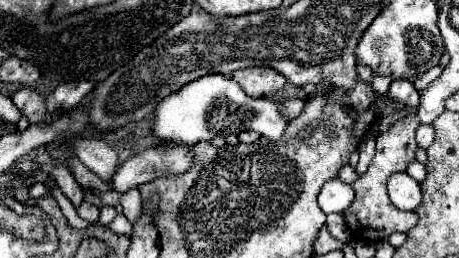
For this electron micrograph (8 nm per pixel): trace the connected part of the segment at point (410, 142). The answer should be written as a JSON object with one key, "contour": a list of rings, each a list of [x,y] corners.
{"contour":[[[407,114],[405,118],[397,120],[391,124],[391,128],[387,132],[381,132],[377,136],[377,148],[375,148],[375,156],[367,168],[367,172],[363,176],[359,176],[359,180],[353,182],[353,190],[355,190],[355,200],[353,204],[343,212],[345,224],[351,230],[351,236],[357,240],[379,240],[379,238],[387,238],[393,232],[409,232],[409,228],[413,228],[413,224],[417,224],[417,216],[413,212],[401,212],[399,208],[395,208],[387,196],[387,176],[395,174],[395,172],[405,172],[407,164],[415,160],[415,130],[419,126],[419,120],[415,114]]]}

